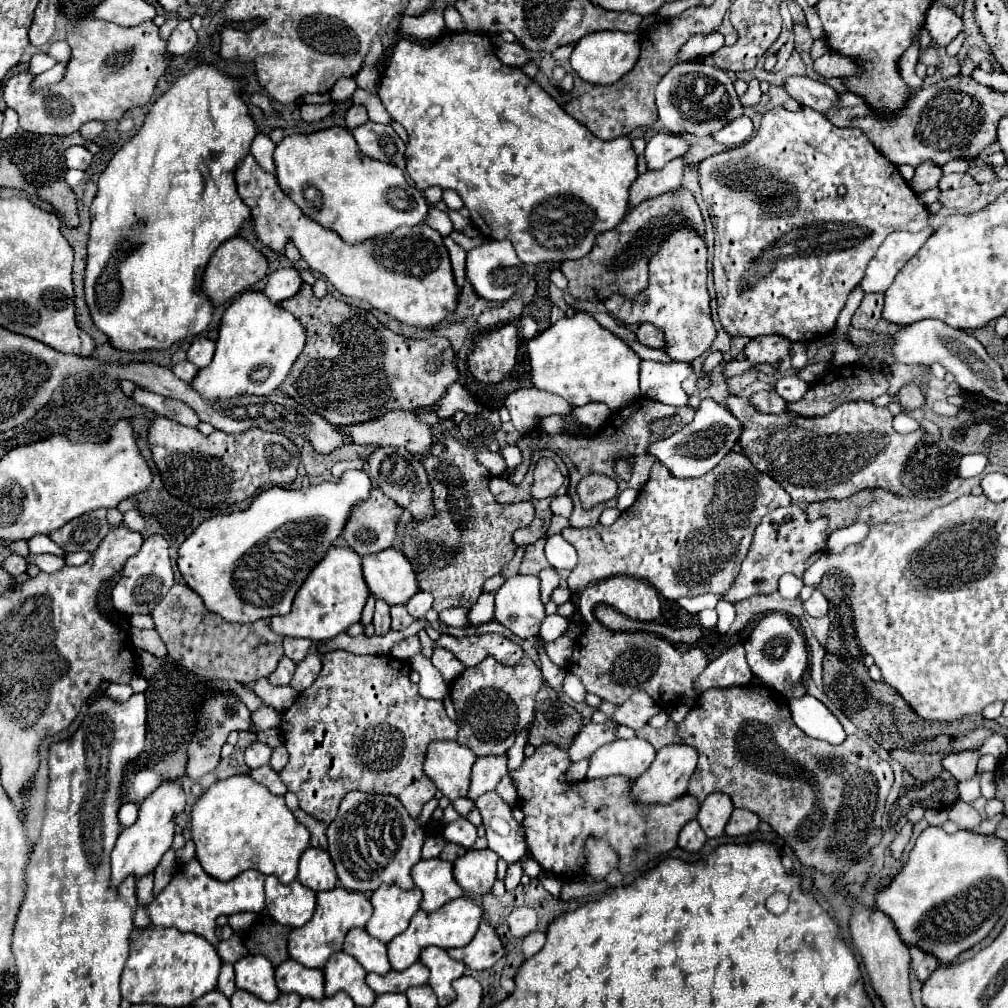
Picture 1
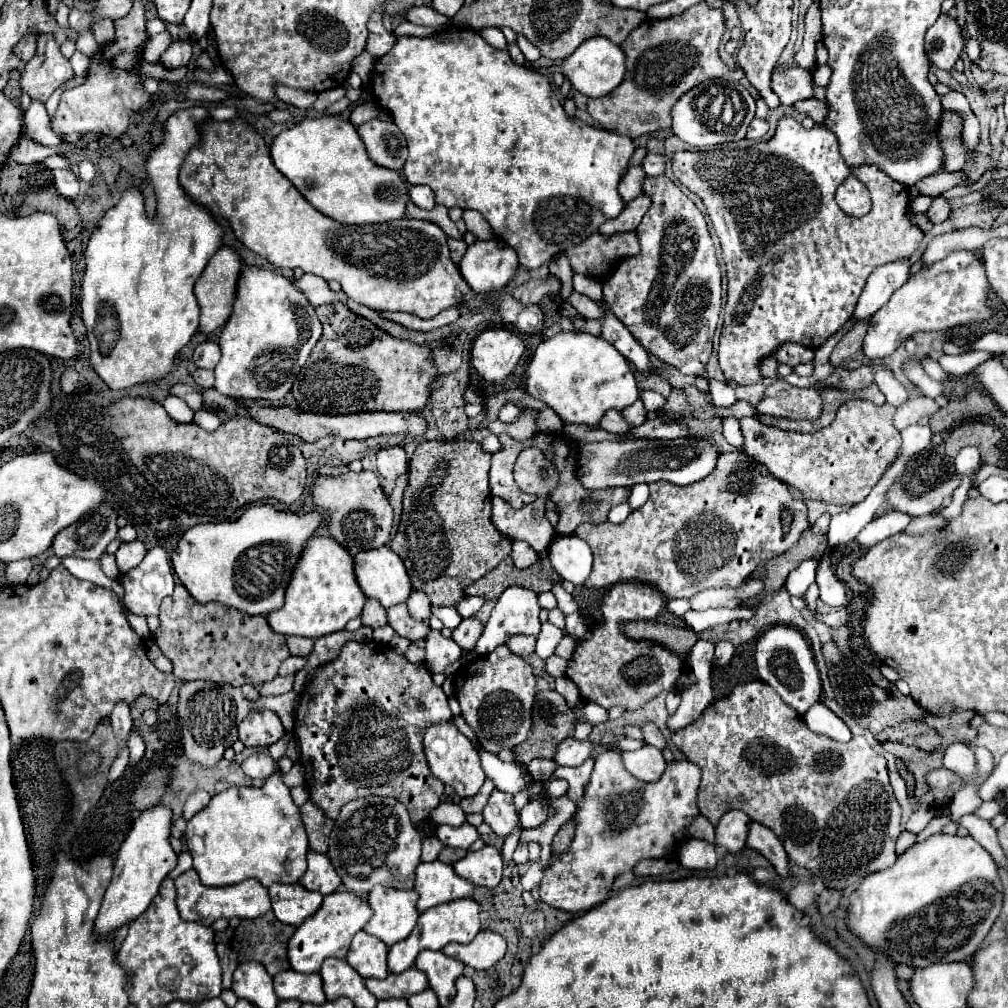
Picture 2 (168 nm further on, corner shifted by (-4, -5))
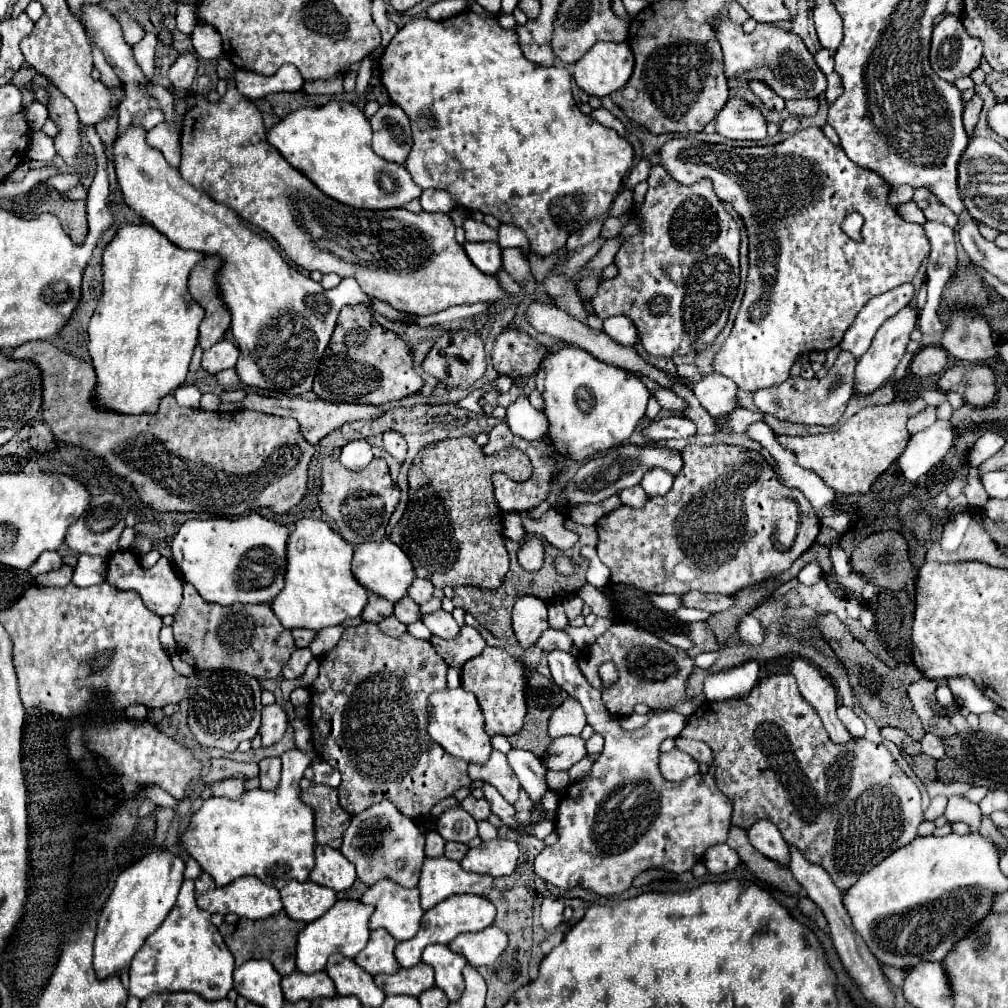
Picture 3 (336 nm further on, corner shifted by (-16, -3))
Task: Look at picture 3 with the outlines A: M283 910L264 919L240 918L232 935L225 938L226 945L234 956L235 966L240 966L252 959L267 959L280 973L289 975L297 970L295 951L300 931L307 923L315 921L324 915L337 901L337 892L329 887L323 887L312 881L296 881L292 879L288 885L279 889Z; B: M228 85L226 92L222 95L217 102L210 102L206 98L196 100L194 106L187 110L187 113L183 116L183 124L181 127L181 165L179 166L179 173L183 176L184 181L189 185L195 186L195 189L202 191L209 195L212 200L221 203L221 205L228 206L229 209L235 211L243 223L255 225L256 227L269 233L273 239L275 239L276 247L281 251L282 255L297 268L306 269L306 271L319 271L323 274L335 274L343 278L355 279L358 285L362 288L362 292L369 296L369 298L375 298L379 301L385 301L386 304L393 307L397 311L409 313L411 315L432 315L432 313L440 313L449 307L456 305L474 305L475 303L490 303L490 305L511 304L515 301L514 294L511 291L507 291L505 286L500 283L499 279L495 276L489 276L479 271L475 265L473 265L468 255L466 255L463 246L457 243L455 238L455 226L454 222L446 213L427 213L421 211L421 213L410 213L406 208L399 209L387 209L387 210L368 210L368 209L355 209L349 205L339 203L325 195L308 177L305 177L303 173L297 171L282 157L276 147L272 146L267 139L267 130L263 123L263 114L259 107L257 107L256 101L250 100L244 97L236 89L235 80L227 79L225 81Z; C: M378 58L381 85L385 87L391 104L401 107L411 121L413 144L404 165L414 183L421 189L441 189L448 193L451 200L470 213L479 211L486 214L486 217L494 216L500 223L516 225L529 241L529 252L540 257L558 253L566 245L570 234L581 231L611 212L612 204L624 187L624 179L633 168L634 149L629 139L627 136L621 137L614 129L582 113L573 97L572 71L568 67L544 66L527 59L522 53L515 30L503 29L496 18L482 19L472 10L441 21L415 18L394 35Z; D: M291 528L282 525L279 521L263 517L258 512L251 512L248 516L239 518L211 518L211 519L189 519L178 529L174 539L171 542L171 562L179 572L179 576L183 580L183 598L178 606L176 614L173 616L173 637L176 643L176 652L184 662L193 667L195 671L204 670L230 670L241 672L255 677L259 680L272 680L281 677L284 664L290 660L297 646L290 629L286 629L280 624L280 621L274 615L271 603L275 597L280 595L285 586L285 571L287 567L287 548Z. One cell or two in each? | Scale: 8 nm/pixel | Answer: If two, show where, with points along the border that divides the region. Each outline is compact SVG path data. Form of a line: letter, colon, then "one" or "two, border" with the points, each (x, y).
A: two, border (282, 910), (291, 918), (306, 923)
B: one
C: one
D: two, border (183, 582), (189, 582), (207, 602), (223, 605), (235, 602), (263, 602), (270, 605)

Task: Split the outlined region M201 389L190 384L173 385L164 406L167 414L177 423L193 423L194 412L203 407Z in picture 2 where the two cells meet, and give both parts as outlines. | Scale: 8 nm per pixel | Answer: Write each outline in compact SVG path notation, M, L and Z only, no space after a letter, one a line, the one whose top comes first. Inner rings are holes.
M190 384L173 385L169 390L169 394L180 397L180 399L189 405L193 412L203 407L202 391L196 386L190 386Z
M168 394L164 406L167 414L177 423L193 423L194 412L180 397Z

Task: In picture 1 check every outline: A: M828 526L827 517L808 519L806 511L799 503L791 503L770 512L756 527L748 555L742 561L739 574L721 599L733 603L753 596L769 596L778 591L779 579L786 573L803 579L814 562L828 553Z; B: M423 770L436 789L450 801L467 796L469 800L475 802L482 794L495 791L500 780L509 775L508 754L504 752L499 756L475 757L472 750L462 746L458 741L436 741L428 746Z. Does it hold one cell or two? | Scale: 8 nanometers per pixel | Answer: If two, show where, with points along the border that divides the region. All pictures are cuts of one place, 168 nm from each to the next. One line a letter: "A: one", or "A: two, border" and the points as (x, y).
A: one
B: two, border (475, 757), (470, 770), (467, 795)

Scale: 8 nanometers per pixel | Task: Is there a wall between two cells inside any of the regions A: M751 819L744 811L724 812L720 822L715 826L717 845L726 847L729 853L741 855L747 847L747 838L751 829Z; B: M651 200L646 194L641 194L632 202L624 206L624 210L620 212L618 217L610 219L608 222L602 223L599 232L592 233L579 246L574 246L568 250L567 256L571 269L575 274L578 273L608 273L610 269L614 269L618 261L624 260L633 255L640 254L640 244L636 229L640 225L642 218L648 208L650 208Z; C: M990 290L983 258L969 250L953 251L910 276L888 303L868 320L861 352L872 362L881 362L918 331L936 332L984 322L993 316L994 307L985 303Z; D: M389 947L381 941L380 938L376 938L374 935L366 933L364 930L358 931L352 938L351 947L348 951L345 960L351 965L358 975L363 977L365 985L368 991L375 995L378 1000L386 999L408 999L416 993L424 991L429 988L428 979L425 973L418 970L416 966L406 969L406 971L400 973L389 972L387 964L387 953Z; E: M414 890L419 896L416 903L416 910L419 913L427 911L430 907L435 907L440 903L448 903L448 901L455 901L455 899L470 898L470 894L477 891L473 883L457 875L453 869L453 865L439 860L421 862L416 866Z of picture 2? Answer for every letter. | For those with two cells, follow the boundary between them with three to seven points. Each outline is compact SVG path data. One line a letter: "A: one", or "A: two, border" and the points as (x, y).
A: one
B: two, border (599, 231), (608, 237), (629, 230), (634, 232)
C: one
D: two, border (389, 972), (383, 978), (366, 977), (364, 979)
E: one

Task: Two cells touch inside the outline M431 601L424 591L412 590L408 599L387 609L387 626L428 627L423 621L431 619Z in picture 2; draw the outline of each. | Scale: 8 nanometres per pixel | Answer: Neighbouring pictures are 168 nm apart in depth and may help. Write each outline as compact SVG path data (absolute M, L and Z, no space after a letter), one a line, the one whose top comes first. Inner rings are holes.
M412 590L408 599L406 599L406 605L408 612L413 619L418 621L425 621L431 619L433 616L431 612L431 601L428 595L424 594L424 591Z
M406 602L387 609L387 626L390 627L428 627L426 623L411 617Z

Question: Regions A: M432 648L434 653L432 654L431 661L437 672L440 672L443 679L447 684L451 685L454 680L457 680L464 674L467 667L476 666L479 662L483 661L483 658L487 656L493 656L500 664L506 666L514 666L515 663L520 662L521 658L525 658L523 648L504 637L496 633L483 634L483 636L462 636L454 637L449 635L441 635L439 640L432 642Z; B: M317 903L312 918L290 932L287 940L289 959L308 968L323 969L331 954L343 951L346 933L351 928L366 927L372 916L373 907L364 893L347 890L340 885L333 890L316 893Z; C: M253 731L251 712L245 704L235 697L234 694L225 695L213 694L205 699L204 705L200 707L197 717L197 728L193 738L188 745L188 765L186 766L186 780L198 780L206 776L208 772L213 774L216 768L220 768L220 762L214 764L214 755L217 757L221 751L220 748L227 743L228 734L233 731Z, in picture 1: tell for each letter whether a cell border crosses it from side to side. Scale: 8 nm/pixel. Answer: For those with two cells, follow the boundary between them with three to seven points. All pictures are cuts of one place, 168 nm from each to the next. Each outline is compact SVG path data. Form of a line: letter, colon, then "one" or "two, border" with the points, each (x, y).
A: two, border (434, 649), (437, 646), (446, 647), (467, 666)
B: one
C: one

